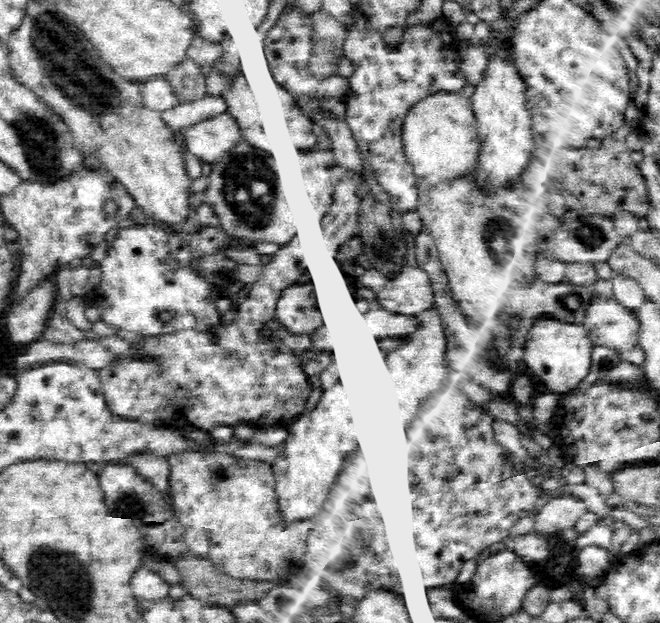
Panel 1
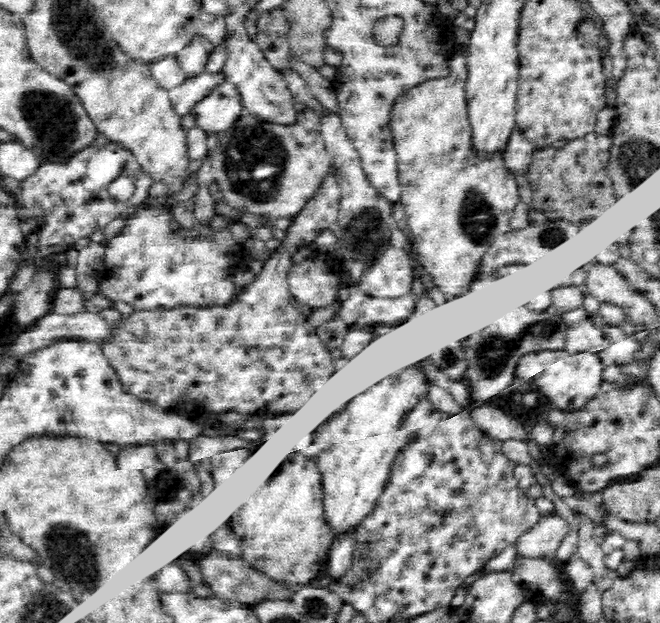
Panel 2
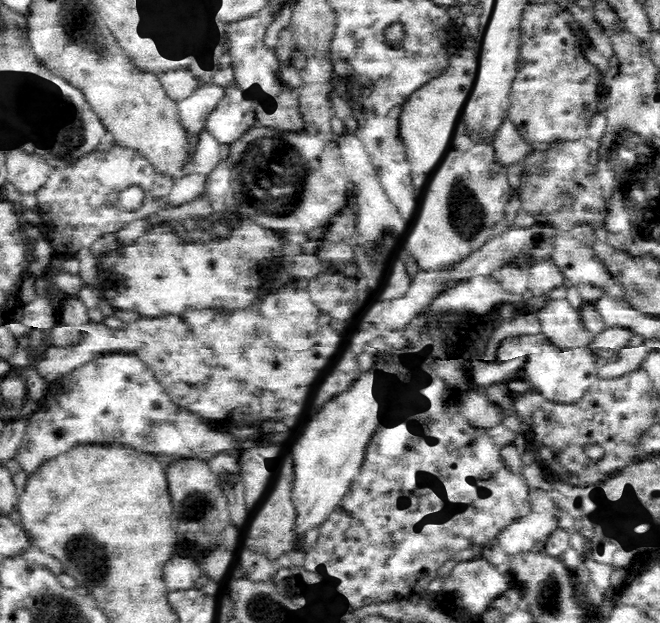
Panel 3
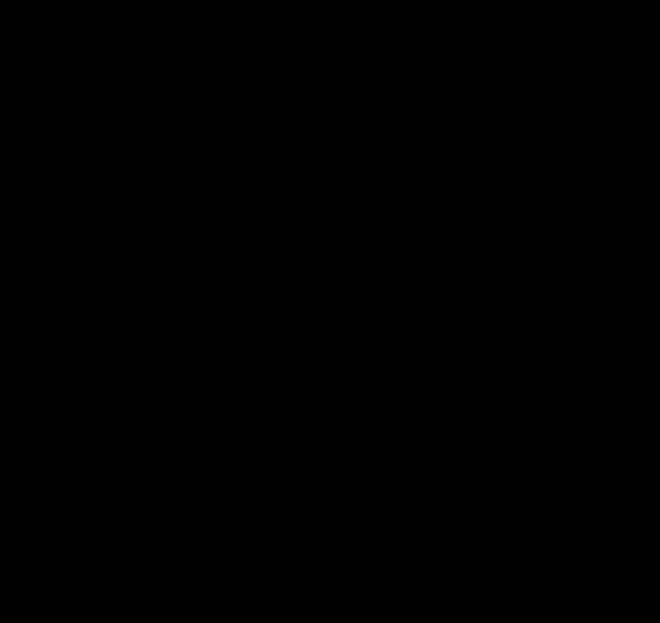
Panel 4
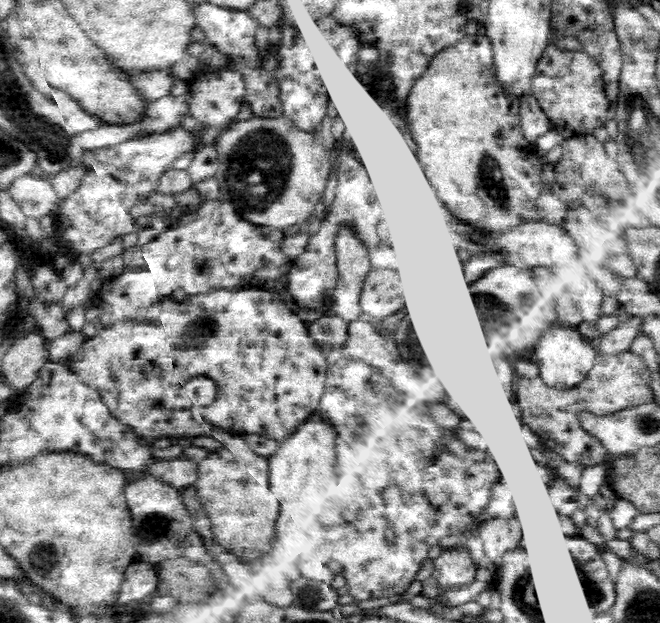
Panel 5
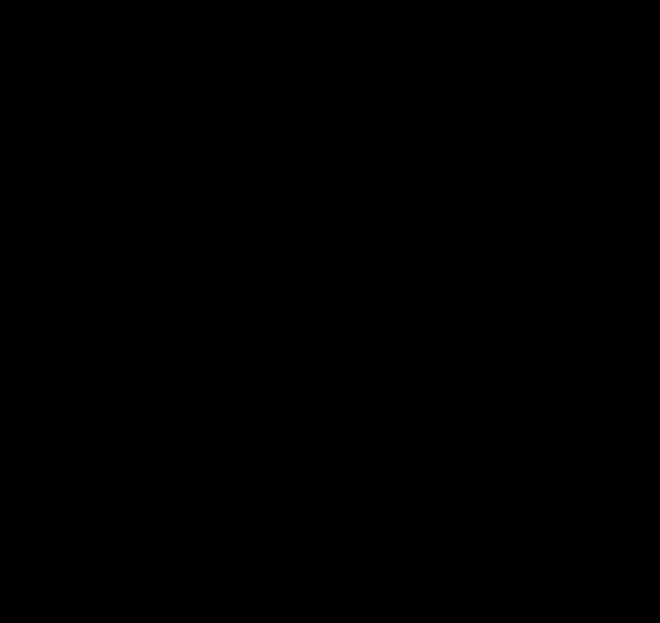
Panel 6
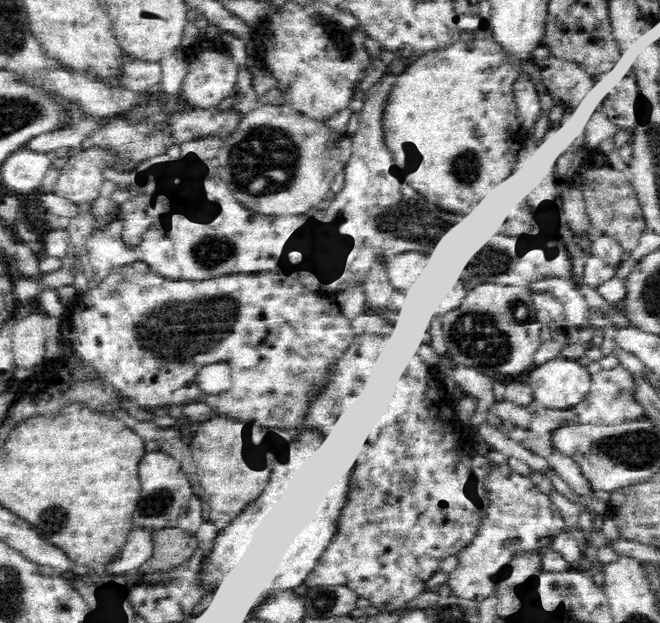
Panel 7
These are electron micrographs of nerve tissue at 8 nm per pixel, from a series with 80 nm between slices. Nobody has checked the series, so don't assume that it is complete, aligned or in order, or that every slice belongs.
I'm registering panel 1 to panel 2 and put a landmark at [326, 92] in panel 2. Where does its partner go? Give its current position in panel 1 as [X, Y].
[338, 106]

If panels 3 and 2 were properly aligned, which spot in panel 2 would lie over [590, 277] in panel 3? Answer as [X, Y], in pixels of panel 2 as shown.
[612, 294]

